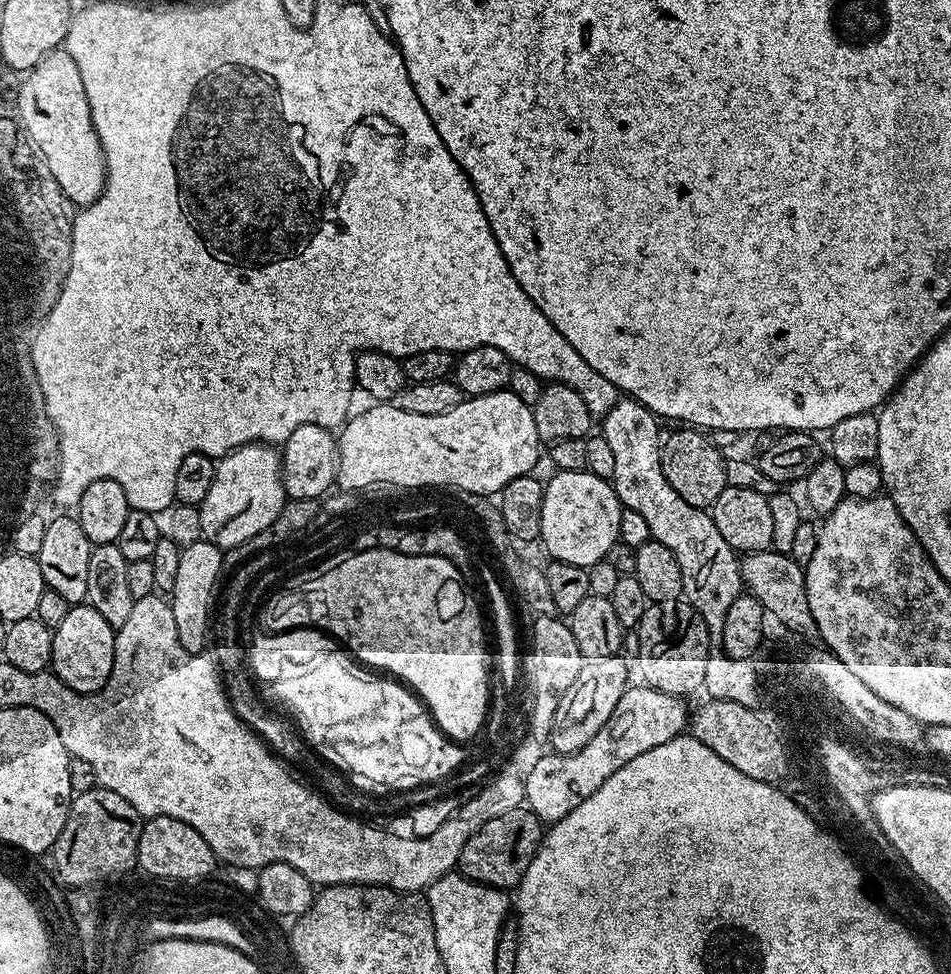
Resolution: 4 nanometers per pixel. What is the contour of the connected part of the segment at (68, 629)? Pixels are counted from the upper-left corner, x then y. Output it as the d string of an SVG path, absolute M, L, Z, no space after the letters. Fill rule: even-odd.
M85 602L69 607L66 618L53 631L54 650L52 651L51 671L75 692L96 692L110 678L110 670L114 666L115 631Z

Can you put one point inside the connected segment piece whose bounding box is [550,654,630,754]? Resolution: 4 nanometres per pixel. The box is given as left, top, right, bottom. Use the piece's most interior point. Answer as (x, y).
(586, 707)

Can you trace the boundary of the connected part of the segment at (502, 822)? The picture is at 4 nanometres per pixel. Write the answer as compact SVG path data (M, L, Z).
M520 805L500 814L472 836L463 847L458 865L459 871L470 880L488 884L492 888L512 890L519 887L521 878L533 861L534 854L543 840L544 824L532 810Z

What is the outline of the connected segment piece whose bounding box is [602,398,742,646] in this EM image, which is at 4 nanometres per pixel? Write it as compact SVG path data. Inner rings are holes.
M635 398L617 399L608 415L603 417L602 435L610 442L610 450L614 453L614 474L610 483L621 505L635 510L646 526L650 526L652 539L662 542L662 546L674 554L678 570L682 570L683 599L691 604L702 622L706 622L711 643L719 646L726 610L730 610L742 594L740 560L736 549L718 534L718 526L714 526L711 515L703 508L690 506L690 502L666 482L660 465L662 431L656 423L656 413Z

